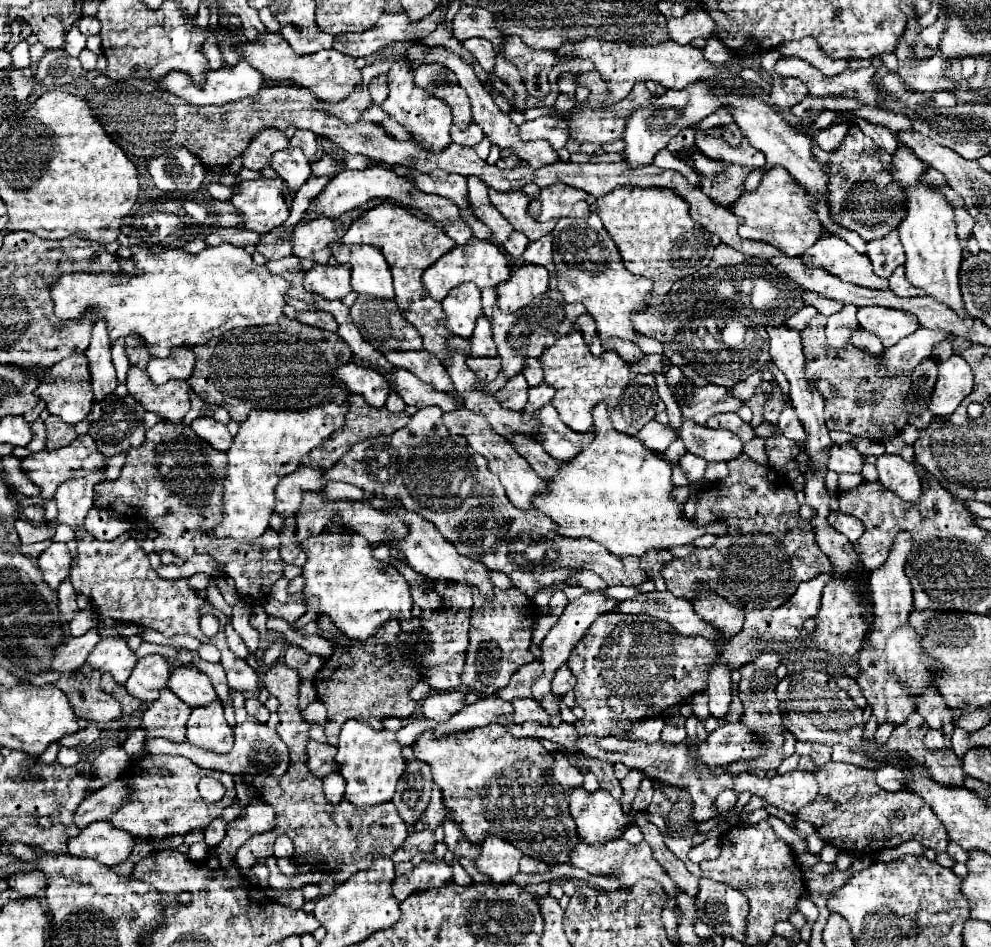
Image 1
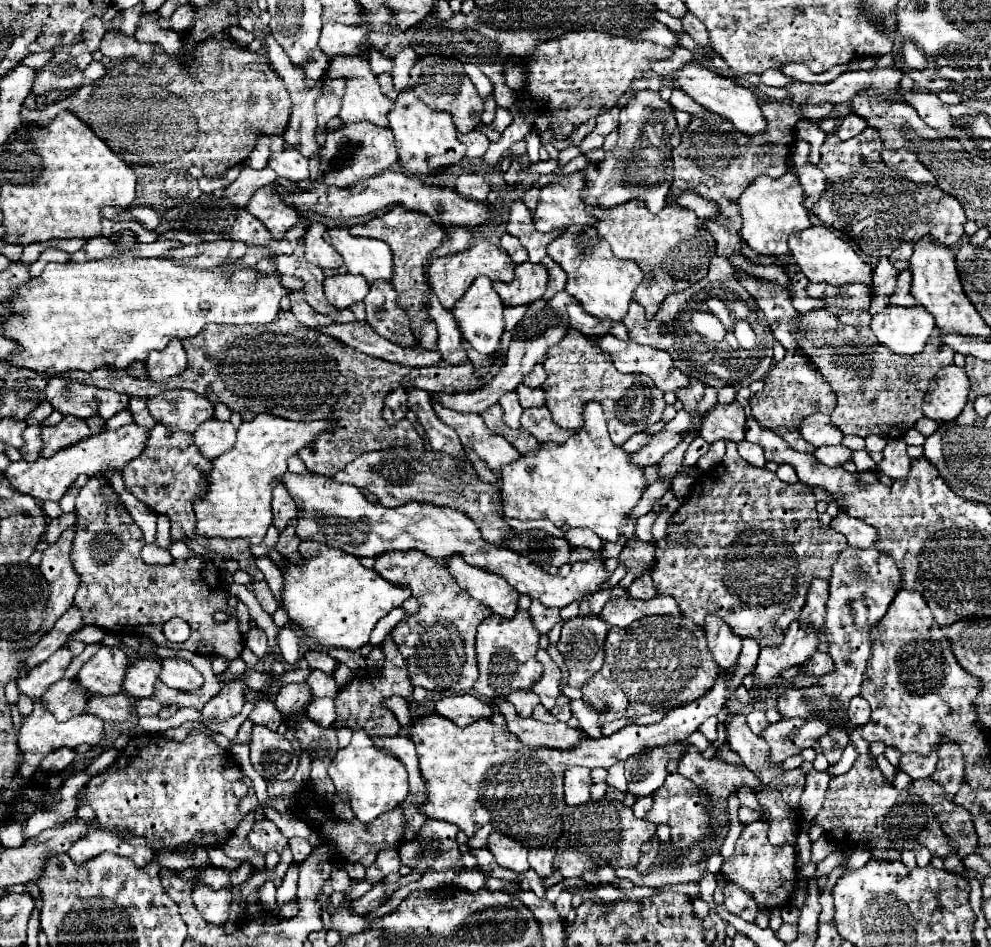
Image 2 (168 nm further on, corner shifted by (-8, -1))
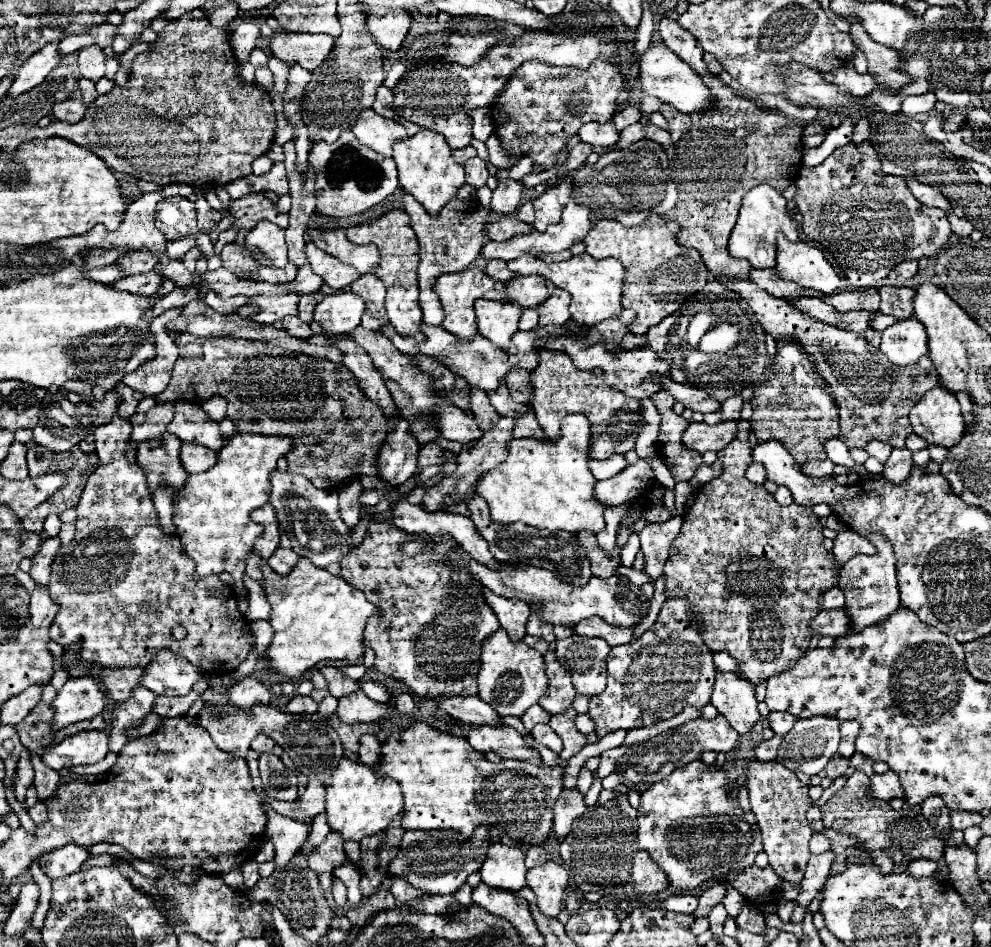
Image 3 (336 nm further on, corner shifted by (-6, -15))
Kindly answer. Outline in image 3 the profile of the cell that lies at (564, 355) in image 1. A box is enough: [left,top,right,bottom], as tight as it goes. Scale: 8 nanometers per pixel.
[530,350,644,460]

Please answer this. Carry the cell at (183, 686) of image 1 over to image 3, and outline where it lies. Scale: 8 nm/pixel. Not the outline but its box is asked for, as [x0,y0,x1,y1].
[142,652,202,696]

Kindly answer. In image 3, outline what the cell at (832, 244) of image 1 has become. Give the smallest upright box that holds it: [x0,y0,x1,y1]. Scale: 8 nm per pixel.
[776,236,840,294]

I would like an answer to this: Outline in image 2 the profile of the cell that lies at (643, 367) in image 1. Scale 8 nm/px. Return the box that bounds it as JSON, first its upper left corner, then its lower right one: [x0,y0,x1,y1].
[600,334,690,392]

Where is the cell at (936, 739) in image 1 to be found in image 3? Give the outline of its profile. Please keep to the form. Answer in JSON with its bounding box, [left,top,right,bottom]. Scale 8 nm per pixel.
[870,770,904,800]

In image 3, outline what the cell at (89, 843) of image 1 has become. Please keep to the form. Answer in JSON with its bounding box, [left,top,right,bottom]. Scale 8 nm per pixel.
[40,844,88,878]

